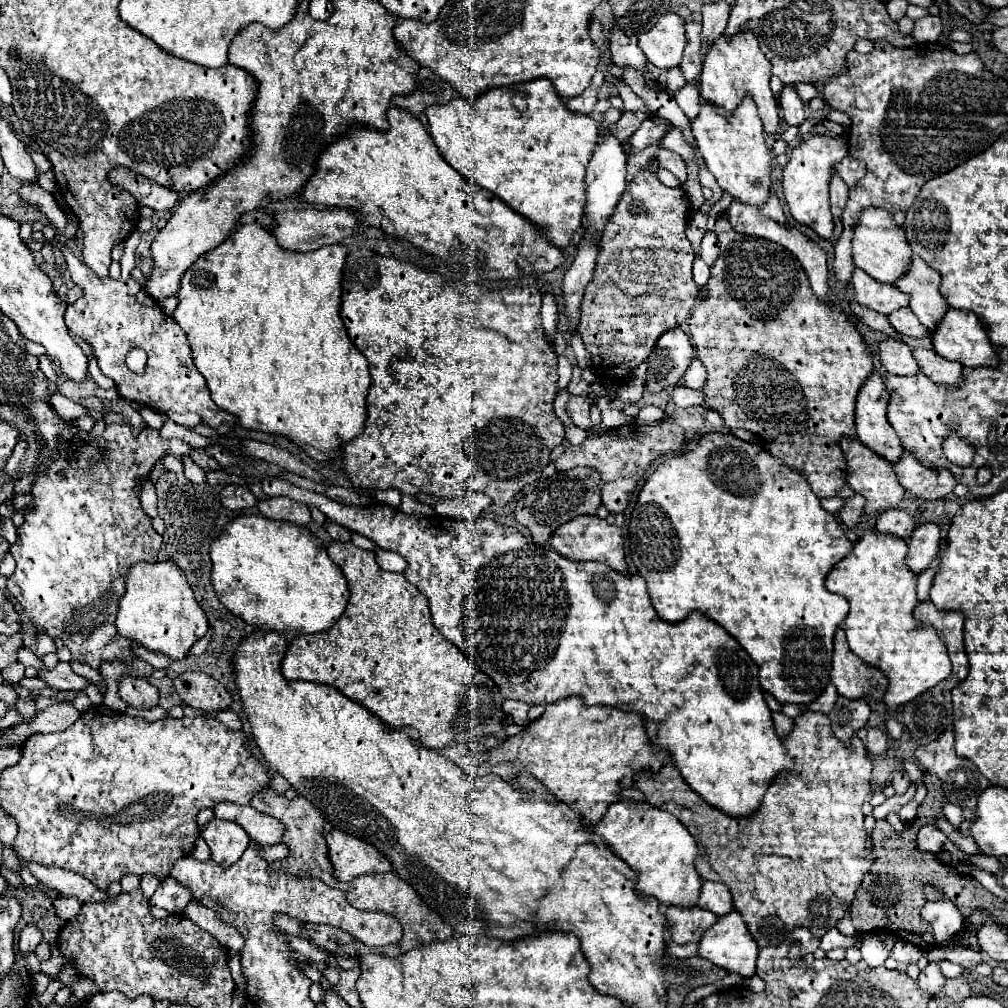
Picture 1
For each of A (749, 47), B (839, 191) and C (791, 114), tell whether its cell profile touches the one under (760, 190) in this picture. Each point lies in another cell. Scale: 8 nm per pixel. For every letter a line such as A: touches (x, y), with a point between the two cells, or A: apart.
A: touches (737, 105)
B: apart
C: apart

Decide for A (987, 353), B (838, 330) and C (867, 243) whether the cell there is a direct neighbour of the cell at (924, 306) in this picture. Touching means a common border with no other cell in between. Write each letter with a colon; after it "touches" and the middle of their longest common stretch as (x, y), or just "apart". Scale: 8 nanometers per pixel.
A: touches (940, 321)
B: apart
C: touches (906, 273)

